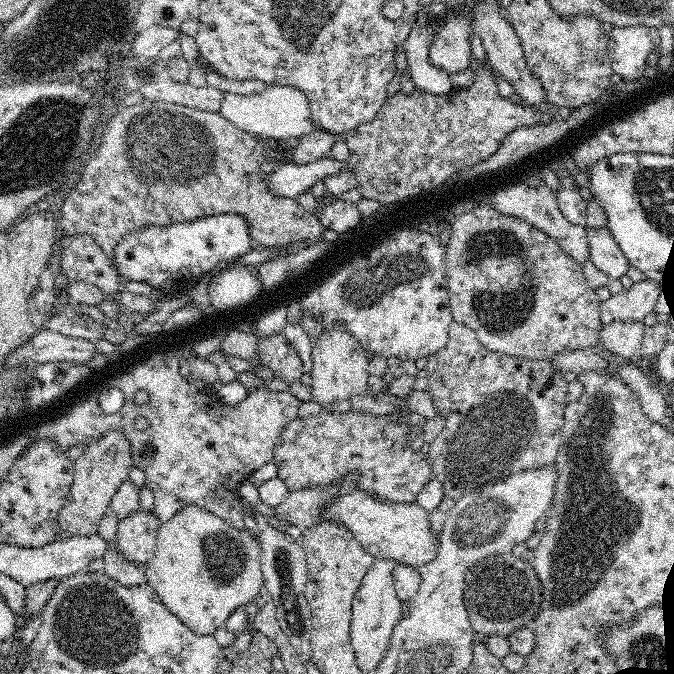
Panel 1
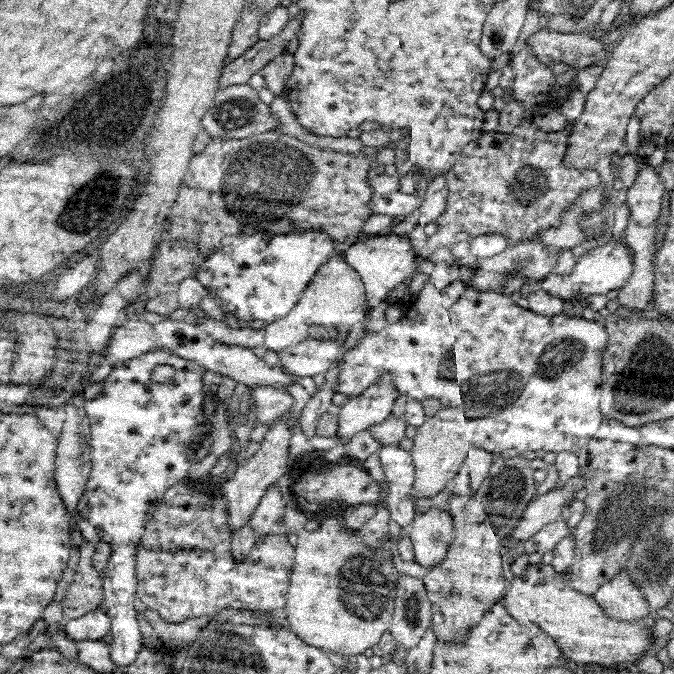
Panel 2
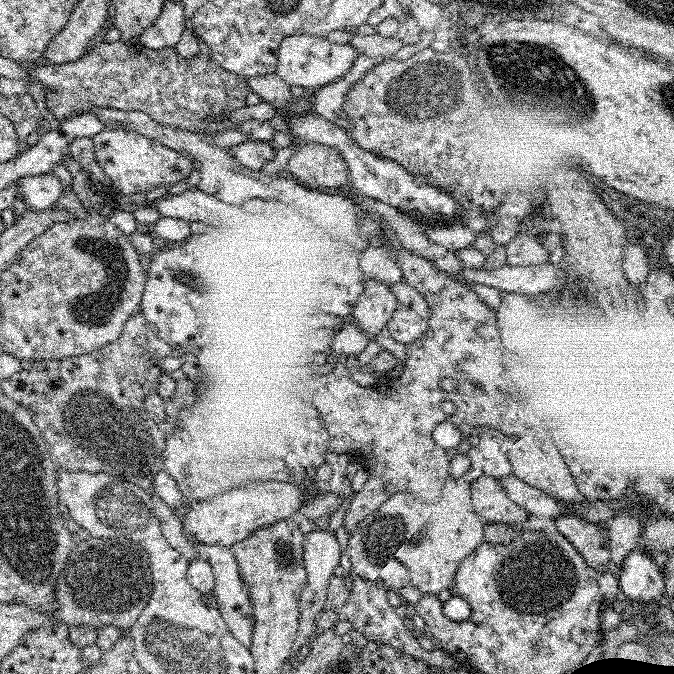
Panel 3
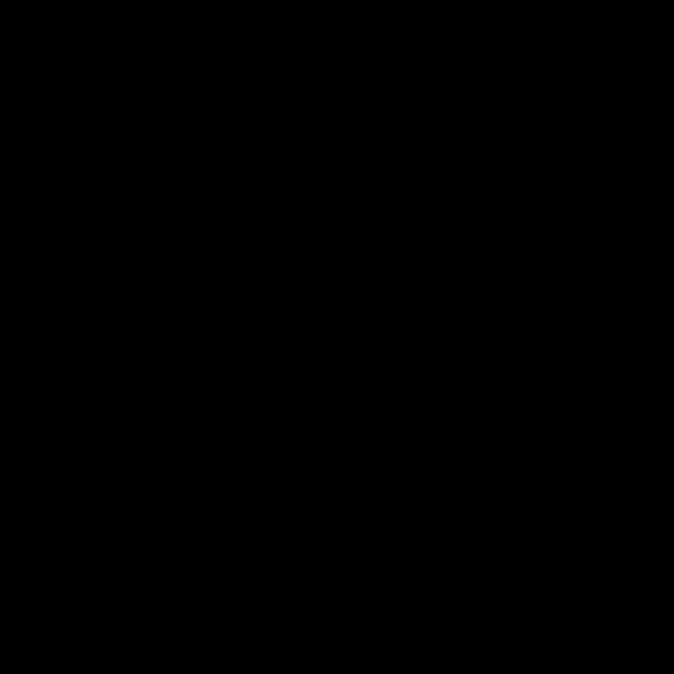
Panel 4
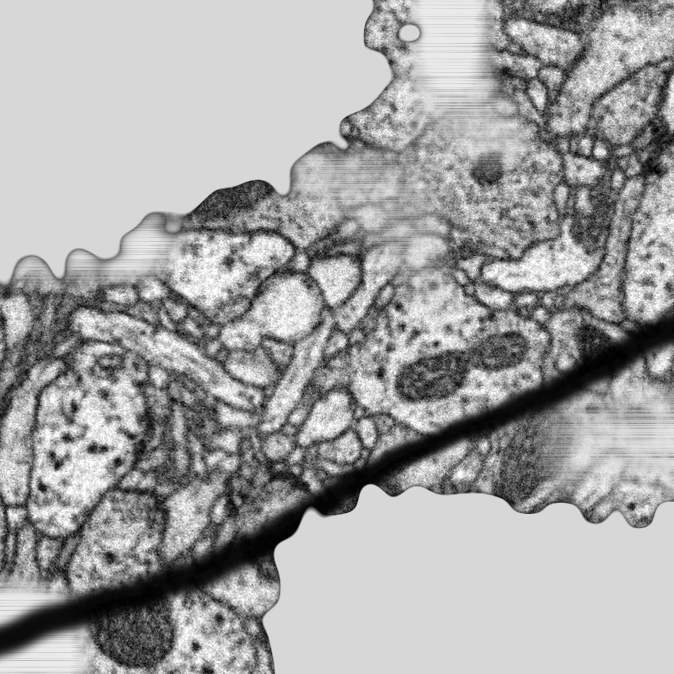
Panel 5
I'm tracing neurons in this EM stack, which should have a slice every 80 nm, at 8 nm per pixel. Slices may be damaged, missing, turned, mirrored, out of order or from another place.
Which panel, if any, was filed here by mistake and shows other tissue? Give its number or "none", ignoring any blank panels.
none

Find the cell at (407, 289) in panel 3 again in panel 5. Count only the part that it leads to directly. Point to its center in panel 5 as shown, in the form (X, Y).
(176, 355)

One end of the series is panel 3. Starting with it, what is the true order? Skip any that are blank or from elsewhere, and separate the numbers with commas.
3, 1, 5, 2

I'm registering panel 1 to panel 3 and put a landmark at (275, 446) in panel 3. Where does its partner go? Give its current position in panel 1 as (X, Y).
(324, 460)

